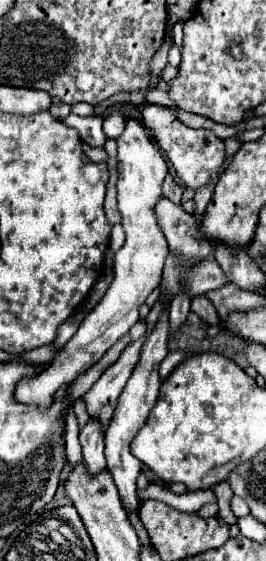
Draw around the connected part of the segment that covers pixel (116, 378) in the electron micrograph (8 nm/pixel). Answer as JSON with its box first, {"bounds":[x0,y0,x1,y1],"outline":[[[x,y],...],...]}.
{"bounds":[83,335,145,431],"outline":[[[145,335],[139,341],[131,343],[121,353],[119,361],[115,365],[107,367],[103,371],[103,375],[99,377],[99,381],[83,395],[83,401],[87,405],[87,413],[89,413],[89,417],[93,417],[101,423],[101,431],[107,431],[107,427],[113,419],[117,399],[119,399],[127,379],[131,377],[135,363],[139,361],[139,351],[141,351],[143,341],[145,341]]]}

